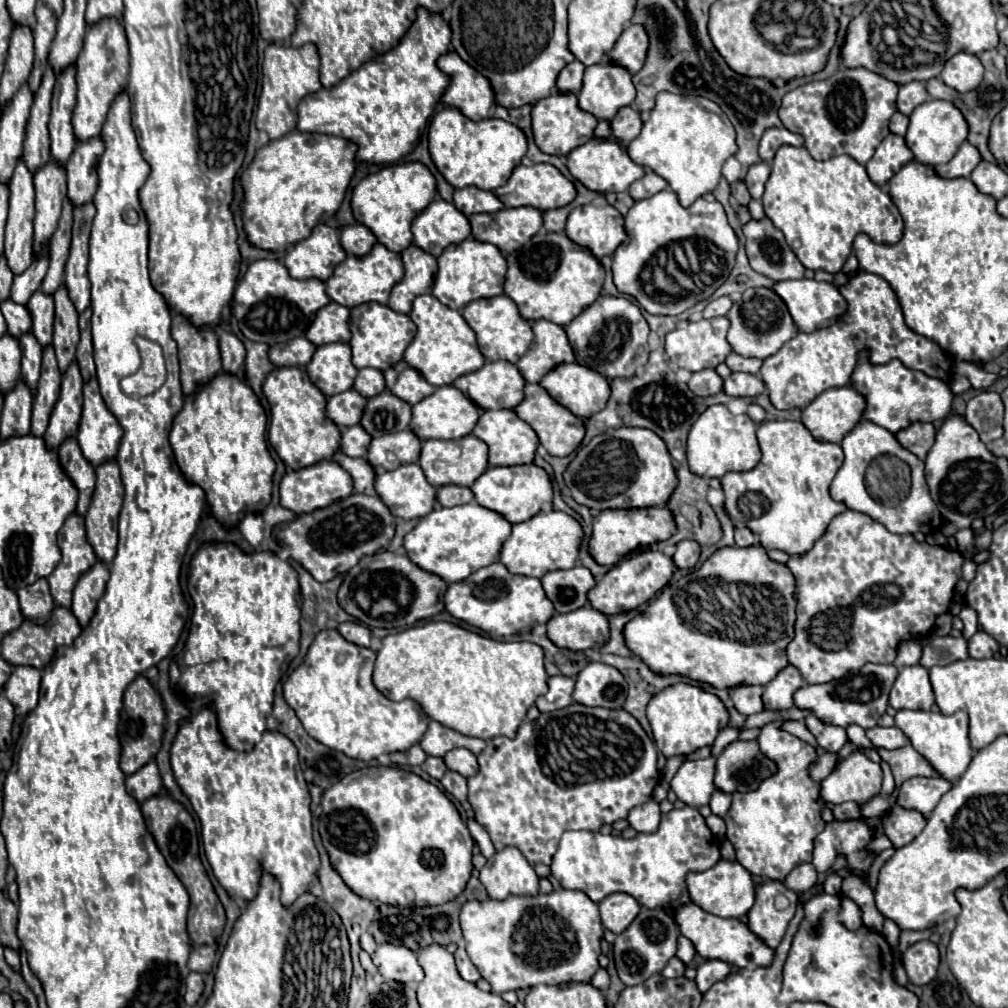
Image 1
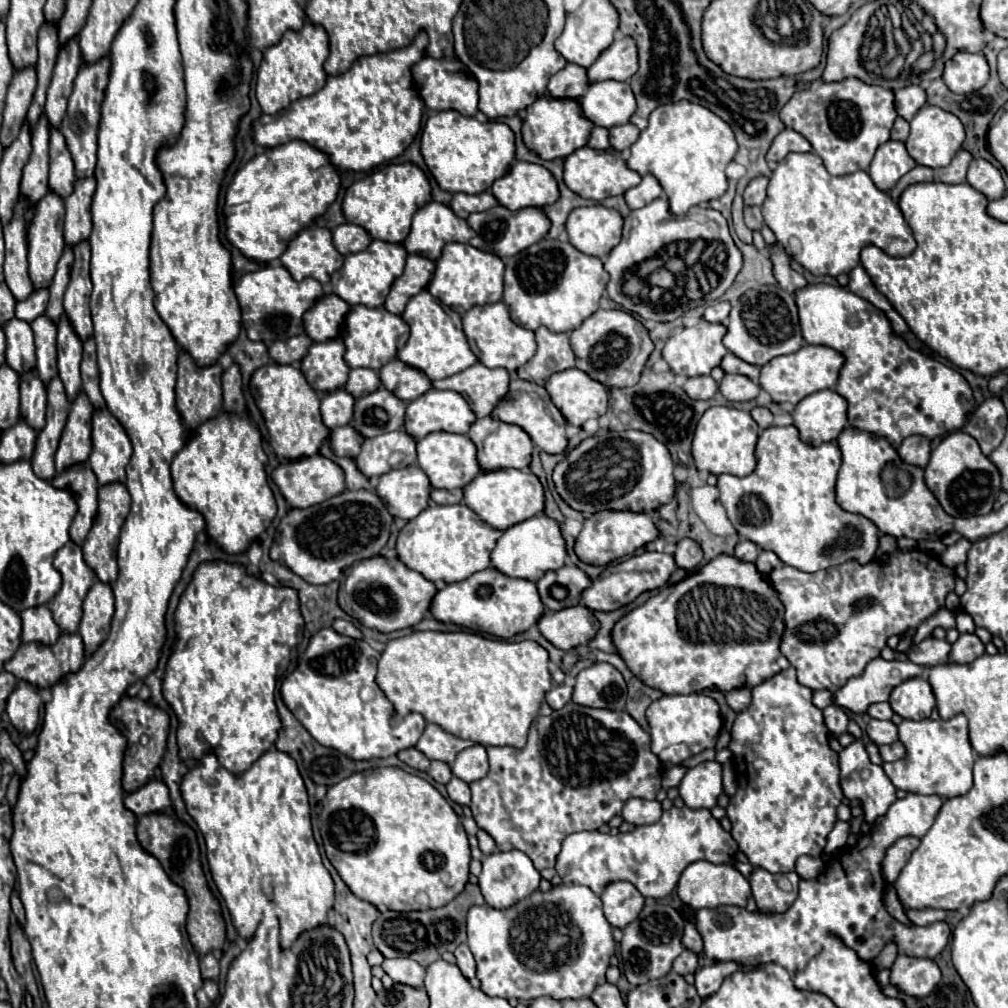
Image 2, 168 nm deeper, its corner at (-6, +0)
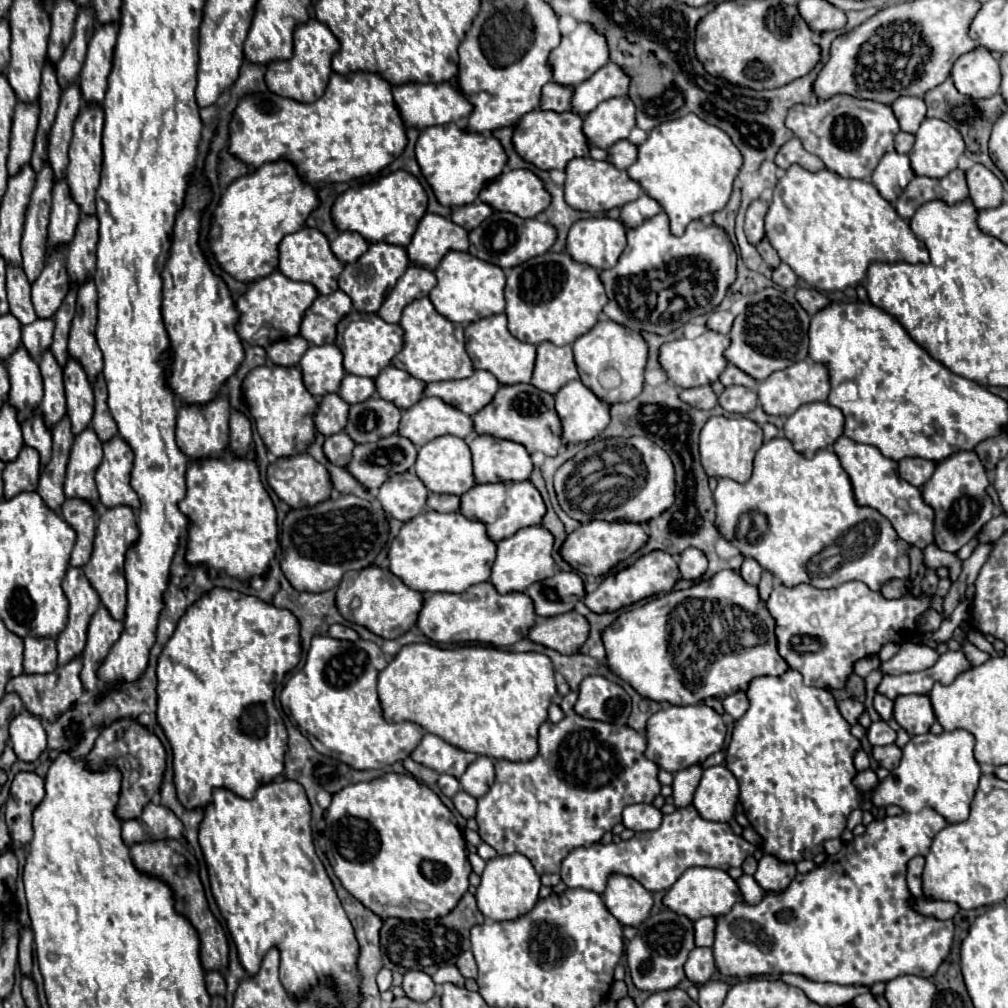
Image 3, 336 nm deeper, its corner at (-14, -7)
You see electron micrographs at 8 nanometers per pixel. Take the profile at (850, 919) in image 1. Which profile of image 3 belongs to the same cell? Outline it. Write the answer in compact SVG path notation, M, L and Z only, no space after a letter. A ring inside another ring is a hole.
M924 808L920 812L904 812L900 816L886 816L884 820L880 822L872 822L868 824L866 828L866 834L862 836L856 836L854 842L846 842L844 848L830 856L822 866L818 866L816 870L808 872L808 874L796 874L794 882L788 886L788 890L780 896L776 894L764 894L764 900L756 906L750 906L750 904L744 904L744 902L738 902L732 906L732 910L724 916L720 916L716 920L716 938L714 938L714 946L712 946L712 952L714 952L714 960L716 960L716 966L718 970L724 974L724 976L760 976L760 974L770 974L770 976L778 976L778 974L784 974L784 972L790 972L790 974L800 974L812 982L834 982L834 984L866 984L866 986L872 986L876 982L890 982L898 976L904 976L904 974L916 974L916 976L924 976L924 978L930 978L938 966L944 962L944 958L950 954L950 946L952 946L952 938L954 938L954 924L952 920L934 920L934 918L926 918L926 916L920 916L912 910L910 906L910 892L906 890L906 862L918 854L926 856L928 850L930 850L930 842L934 840L934 834L938 834L942 828L946 828L948 822L932 808Z

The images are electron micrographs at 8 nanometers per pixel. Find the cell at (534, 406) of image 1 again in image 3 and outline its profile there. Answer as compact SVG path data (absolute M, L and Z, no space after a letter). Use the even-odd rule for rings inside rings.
M532 384L500 386L494 400L484 406L472 420L476 434L490 434L494 438L518 442L530 454L544 452L546 456L556 456L562 446L562 424L554 408L554 396L534 388Z

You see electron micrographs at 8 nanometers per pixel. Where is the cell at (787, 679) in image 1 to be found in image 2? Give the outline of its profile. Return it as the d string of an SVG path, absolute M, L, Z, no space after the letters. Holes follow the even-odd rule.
M788 667L758 687L750 689L752 701L746 711L736 715L732 725L732 739L728 749L734 759L736 795L730 799L726 813L732 821L732 835L740 851L750 859L754 867L762 867L770 873L794 871L794 863L800 855L820 857L826 845L826 835L836 823L836 809L844 795L838 781L838 753L828 745L828 731L822 717L822 709L812 703L812 693L796 681L794 667Z

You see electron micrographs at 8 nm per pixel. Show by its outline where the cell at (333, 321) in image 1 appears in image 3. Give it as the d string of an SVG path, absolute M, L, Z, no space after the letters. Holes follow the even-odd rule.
M342 290L328 296L318 296L304 314L300 334L310 344L334 344L336 326L350 310L352 300Z

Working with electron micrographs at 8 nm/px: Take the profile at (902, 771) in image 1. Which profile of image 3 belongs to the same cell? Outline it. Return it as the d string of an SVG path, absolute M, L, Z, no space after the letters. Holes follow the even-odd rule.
M890 744L890 746L876 746L874 752L872 752L874 760L884 766L886 770L892 770L894 766L898 766L898 762L902 760L902 750L896 746L896 744Z

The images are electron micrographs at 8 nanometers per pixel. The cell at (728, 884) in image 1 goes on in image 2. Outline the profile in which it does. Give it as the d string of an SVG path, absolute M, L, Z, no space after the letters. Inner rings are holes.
M694 861L690 863L676 885L676 893L682 903L686 903L692 909L704 909L704 907L718 907L718 905L738 905L746 907L748 897L752 895L750 883L746 877L742 877L732 865L716 865L710 861Z

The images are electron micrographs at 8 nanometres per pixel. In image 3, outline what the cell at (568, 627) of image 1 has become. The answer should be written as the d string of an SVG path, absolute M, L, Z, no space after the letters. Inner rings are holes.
M572 610L566 614L558 614L554 618L538 620L538 624L530 630L528 638L532 642L558 650L560 654L574 654L586 642L588 634L590 634L588 620Z

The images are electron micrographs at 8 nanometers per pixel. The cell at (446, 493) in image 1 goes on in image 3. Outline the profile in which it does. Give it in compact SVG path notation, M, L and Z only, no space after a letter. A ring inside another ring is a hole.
M430 494L428 508L436 512L456 512L460 508L460 498L450 496L450 494Z

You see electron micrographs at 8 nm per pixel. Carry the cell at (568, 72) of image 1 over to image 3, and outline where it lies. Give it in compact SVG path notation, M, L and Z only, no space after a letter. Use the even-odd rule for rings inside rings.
M548 82L542 88L542 110L554 110L554 112L566 112L572 108L572 94L574 88L562 86L558 82Z

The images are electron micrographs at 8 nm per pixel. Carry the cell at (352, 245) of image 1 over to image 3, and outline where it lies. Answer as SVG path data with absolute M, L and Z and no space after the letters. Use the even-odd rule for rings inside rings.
M342 232L330 246L342 264L356 262L368 250L368 242L354 232Z

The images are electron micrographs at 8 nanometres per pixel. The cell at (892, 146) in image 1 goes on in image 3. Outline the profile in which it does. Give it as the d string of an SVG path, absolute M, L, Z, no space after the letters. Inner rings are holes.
M888 152L876 166L872 174L872 184L888 202L894 204L912 178L914 170L910 166L910 158L906 154Z

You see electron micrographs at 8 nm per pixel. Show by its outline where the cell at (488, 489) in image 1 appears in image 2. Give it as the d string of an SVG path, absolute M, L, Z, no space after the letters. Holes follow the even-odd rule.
M498 469L498 471L480 471L464 489L464 505L470 507L482 521L498 531L526 521L544 511L544 489L538 477L530 471L520 469Z

